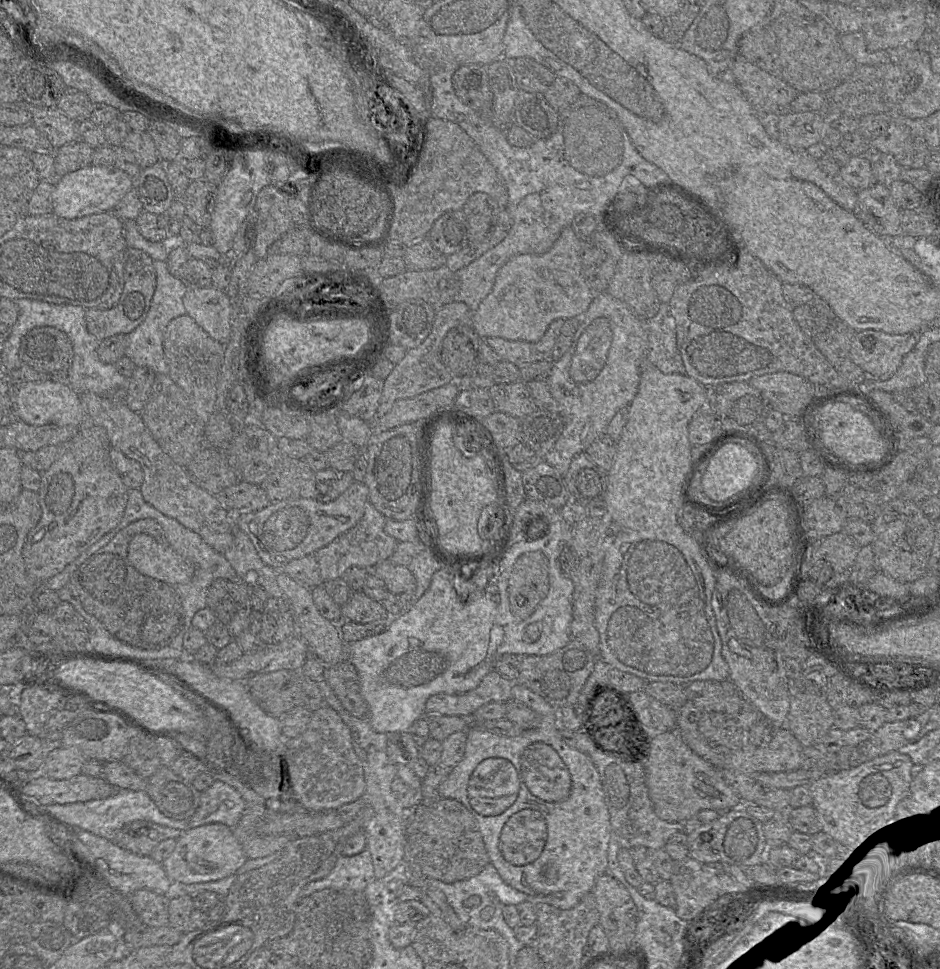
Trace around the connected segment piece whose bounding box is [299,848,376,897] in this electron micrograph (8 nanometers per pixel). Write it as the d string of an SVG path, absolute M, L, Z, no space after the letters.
M368 848L354 856L340 856L328 876L305 885L299 897L309 896L323 889L345 889L364 892L376 879Z

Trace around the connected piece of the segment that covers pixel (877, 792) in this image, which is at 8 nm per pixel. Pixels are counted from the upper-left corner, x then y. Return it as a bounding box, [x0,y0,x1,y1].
[808,751,914,848]

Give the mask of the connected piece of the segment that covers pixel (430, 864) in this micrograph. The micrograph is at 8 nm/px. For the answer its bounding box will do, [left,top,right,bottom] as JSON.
[405,799,490,883]

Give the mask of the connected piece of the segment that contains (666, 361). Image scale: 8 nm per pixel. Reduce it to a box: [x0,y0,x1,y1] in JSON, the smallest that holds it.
[645,303,686,375]

